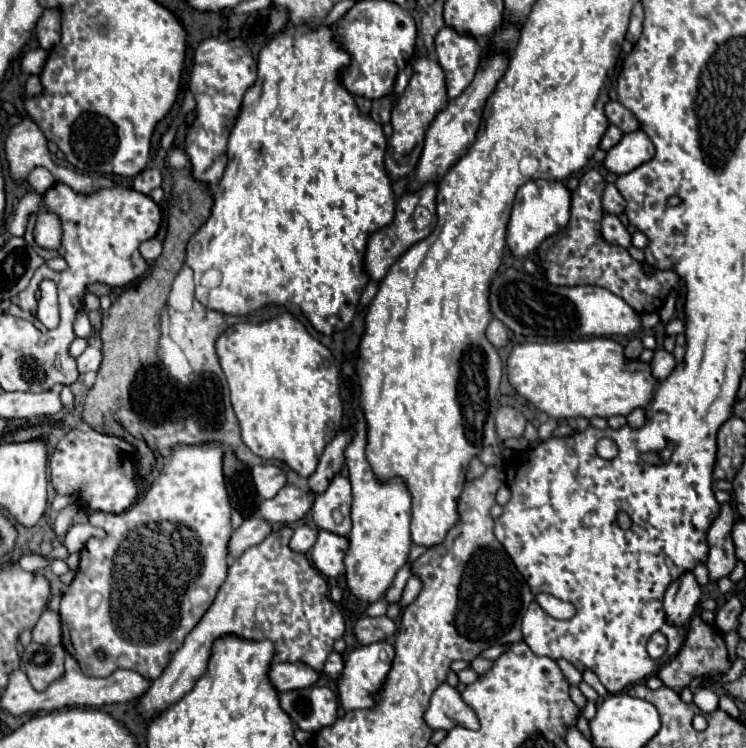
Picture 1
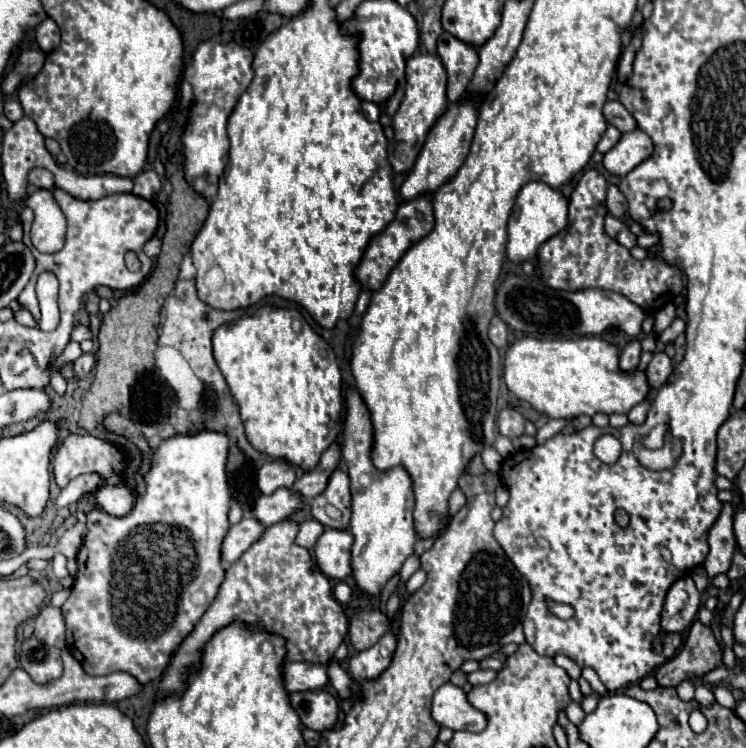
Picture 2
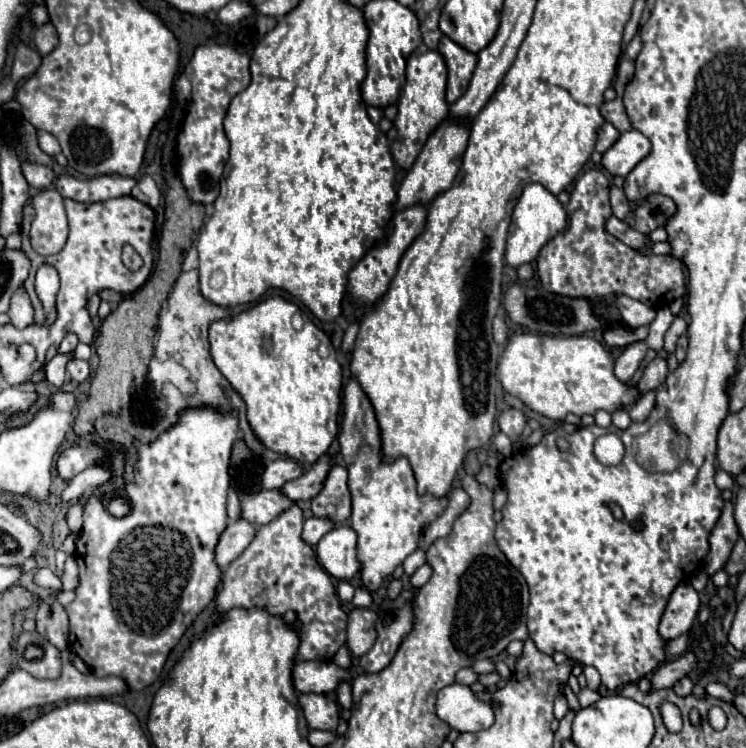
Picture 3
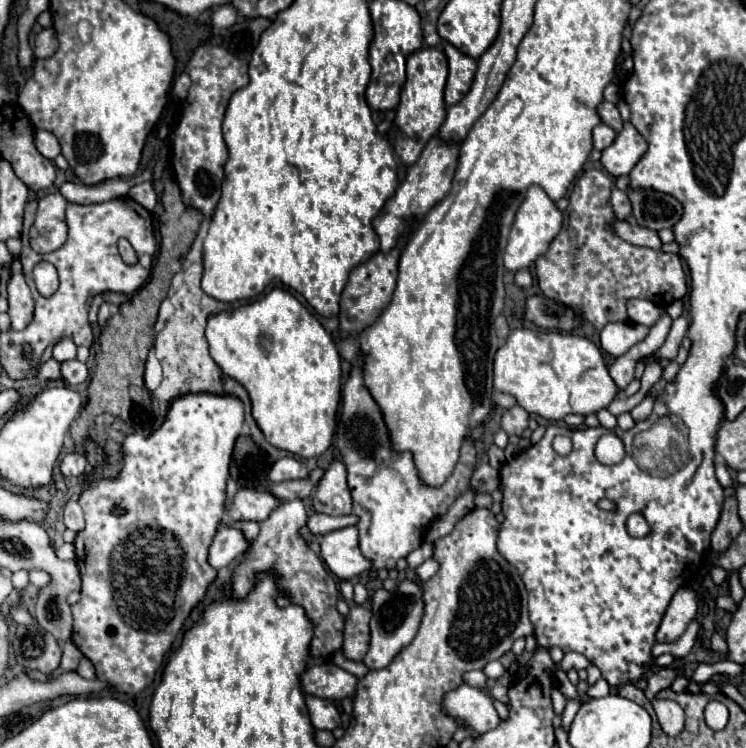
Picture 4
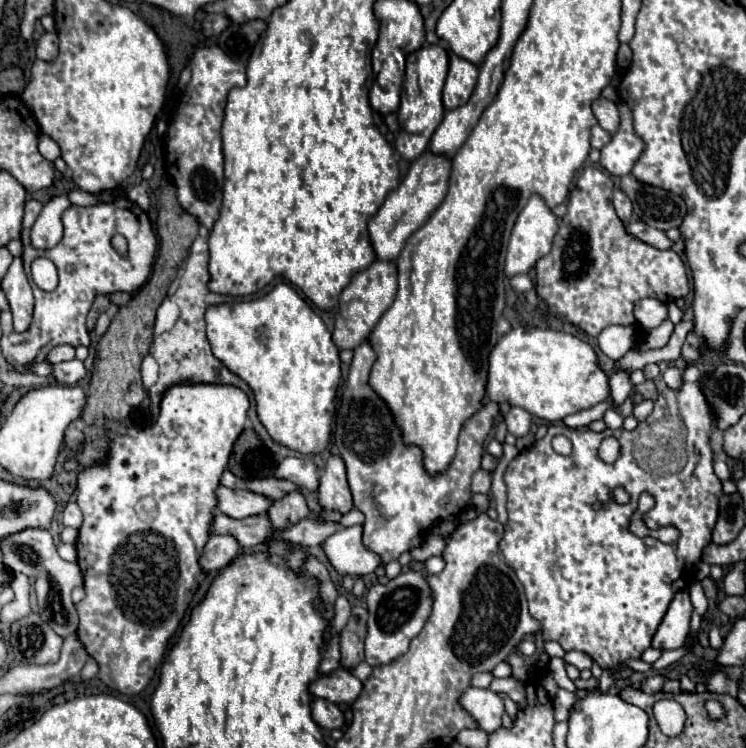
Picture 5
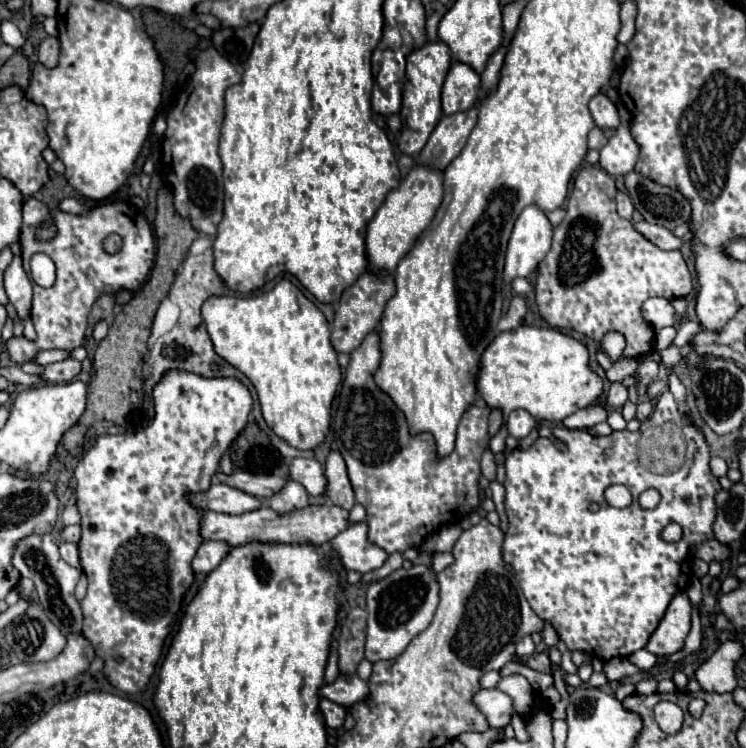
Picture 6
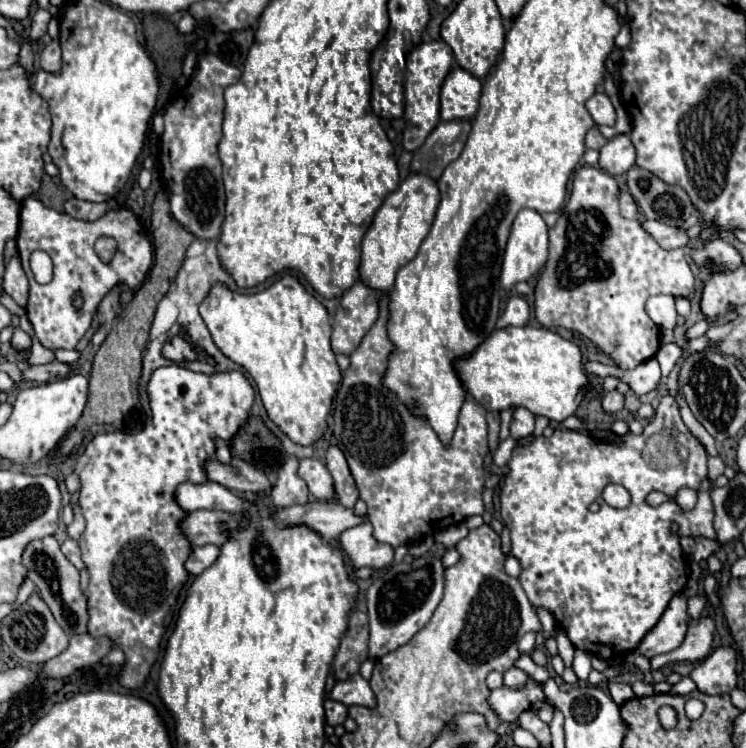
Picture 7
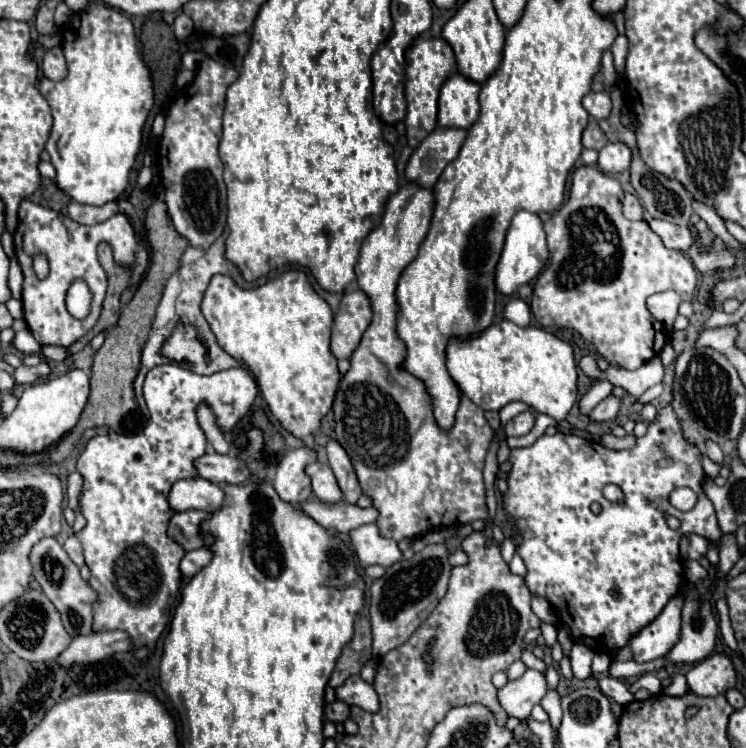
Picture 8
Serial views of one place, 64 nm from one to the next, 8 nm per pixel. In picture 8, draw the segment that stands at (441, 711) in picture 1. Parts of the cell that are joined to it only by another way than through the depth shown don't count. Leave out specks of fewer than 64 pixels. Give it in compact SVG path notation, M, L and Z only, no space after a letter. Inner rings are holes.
M526 670L522 678L508 682L504 688L498 690L498 702L510 718L524 720L526 716L530 716L532 706L538 704L546 692L548 688L544 674L536 670Z

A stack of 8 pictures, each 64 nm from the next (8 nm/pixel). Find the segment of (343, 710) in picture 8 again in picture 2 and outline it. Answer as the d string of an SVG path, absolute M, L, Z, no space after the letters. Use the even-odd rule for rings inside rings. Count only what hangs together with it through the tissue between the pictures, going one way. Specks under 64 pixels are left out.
M324 688L290 694L290 706L300 716L300 722L316 732L332 728L338 720L338 700Z

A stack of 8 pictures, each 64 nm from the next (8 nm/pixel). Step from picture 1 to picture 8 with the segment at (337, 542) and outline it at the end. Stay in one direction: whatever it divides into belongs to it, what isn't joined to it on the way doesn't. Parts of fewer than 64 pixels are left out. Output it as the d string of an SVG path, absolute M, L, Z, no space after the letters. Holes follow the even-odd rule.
M364 524L356 530L352 530L350 542L354 546L360 566L364 566L364 568L370 564L380 564L380 566L388 568L402 558L398 542L382 538L378 534L376 524Z

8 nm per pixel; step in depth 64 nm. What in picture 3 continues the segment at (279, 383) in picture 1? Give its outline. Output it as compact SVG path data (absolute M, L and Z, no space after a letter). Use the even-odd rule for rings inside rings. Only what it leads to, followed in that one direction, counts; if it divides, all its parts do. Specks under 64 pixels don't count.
M268 298L234 318L218 320L210 328L210 352L218 370L244 400L246 418L256 438L268 450L294 458L300 464L314 464L322 454L326 454L338 434L342 370L330 338L320 328L316 328L310 320L302 330L292 328L290 320L296 310L298 306L284 298Z

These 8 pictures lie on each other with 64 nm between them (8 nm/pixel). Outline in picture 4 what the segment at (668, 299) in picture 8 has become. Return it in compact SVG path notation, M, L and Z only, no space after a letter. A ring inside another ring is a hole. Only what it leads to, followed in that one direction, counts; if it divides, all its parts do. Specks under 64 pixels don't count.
M628 300L626 310L628 310L630 322L644 324L644 326L652 326L662 314L662 308L658 308L650 300Z

